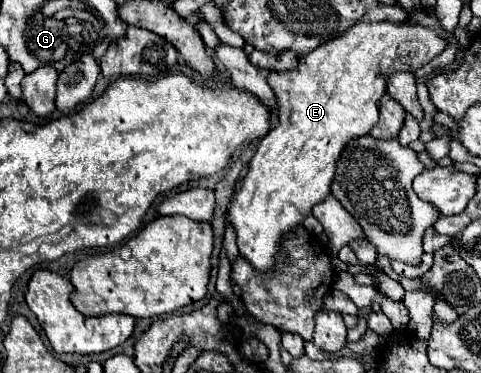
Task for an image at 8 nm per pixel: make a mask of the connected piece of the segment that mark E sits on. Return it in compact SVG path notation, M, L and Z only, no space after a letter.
M373 22L355 24L345 34L321 44L311 54L299 58L299 66L289 72L271 72L269 86L277 96L277 124L259 142L255 156L249 162L247 176L243 178L241 190L237 190L231 206L229 220L237 232L237 246L253 268L267 272L275 266L273 258L279 250L279 242L285 234L295 230L311 208L331 194L331 180L335 164L351 138L369 134L377 124L377 104L385 94L385 78L395 72L415 72L445 50L447 42L425 26L395 24L395 22Z

